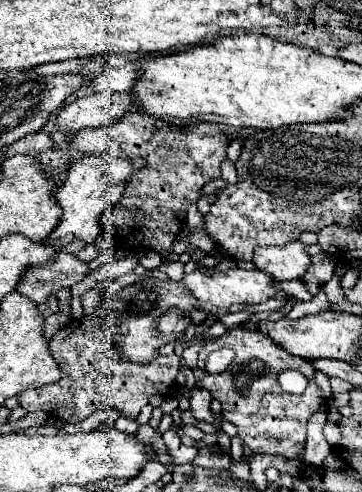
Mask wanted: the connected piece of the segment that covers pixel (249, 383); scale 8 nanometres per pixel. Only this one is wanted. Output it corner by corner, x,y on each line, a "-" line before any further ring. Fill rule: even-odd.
235,327
225,335
213,341
207,341
207,345
199,351
201,369
205,367
207,355
211,351
217,351
219,347
233,349
235,361
221,375
205,375
203,387
213,395
213,399
221,403
223,419
231,421
237,427
237,435
243,439
245,445
251,447
253,453
269,453
269,455
295,459
305,447
309,415
323,405
321,391
317,385
313,385
313,369
309,367
307,359
289,355
275,343
269,343
269,339
265,339
265,335
261,335
255,329
-
285,369
297,369
307,377
309,385
303,395
289,395
281,391
277,373

